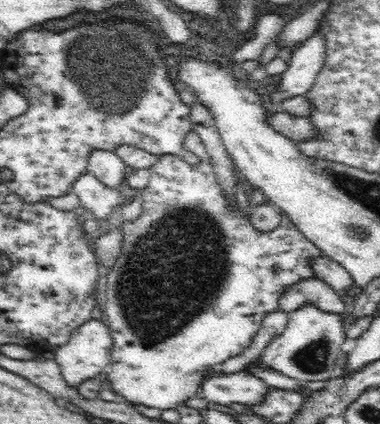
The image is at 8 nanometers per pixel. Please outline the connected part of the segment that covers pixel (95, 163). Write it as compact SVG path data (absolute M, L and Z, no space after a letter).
M92 149L88 155L88 169L104 185L113 190L122 191L120 187L125 184L126 173L130 171L128 165L112 151Z

